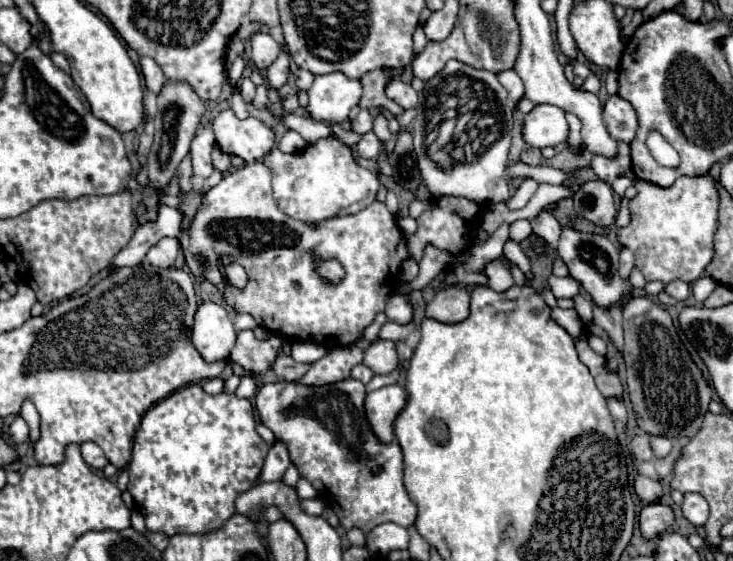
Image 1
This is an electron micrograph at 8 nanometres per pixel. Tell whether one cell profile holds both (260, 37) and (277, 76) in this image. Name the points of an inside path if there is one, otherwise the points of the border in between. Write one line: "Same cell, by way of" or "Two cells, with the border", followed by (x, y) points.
Two cells, with the border (264, 73), (269, 69), (269, 66), (271, 66), (271, 64), (273, 64), (273, 62), (279, 57), (282, 48)

